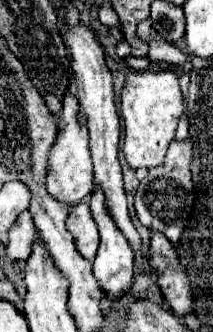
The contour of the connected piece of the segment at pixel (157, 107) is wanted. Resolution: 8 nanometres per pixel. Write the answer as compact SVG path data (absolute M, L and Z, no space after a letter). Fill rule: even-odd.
M135 71L127 77L121 93L121 113L125 119L123 153L133 169L157 167L163 163L169 143L175 139L179 117L183 115L183 95L179 77L171 71Z

